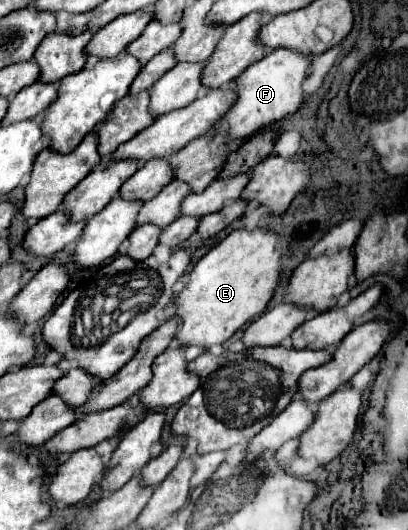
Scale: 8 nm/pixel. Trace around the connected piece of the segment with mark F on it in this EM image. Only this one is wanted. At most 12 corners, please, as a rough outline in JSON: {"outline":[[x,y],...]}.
{"outline":[[275,48],[235,80],[227,132],[295,114],[311,54]]}

